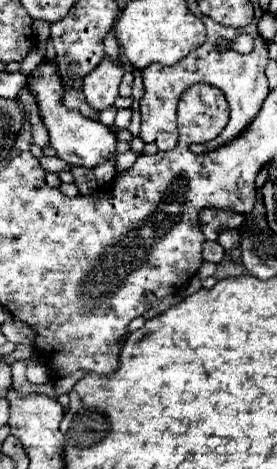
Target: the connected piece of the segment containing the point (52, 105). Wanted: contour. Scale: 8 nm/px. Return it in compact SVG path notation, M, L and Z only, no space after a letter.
M42 62L36 70L32 70L32 74L28 76L28 88L32 90L32 94L38 102L40 118L48 130L50 144L56 150L58 158L62 158L70 166L84 166L84 168L96 168L98 164L106 162L108 154L114 152L114 148L116 148L116 136L104 124L90 120L90 118L82 116L80 112L68 110L60 104L60 100L64 96L62 94L64 88L60 84L60 76L52 62Z

